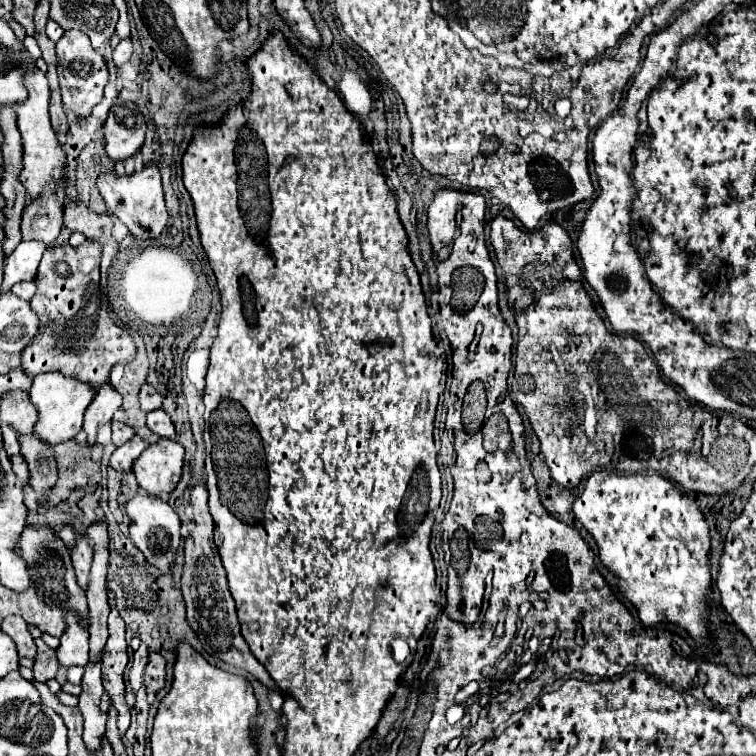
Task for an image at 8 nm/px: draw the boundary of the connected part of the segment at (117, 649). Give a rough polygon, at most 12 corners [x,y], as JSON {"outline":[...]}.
{"outline":[[107,588],[111,614],[103,650],[103,688],[119,712],[121,734],[129,728],[123,670],[125,622]]}

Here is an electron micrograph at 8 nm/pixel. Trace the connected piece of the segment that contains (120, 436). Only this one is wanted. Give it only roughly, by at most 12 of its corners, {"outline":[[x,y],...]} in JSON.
{"outline":[[113,422],[113,444],[125,444],[135,430],[123,422]]}

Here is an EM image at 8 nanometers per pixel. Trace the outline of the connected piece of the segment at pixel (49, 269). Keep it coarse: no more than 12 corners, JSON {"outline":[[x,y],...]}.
{"outline":[[101,246],[45,250],[27,376],[99,388],[135,358],[109,318]]}

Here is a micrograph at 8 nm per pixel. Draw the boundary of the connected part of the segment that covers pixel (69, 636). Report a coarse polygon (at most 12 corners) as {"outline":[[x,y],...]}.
{"outline":[[75,614],[55,650],[63,668],[85,666],[89,632]]}

